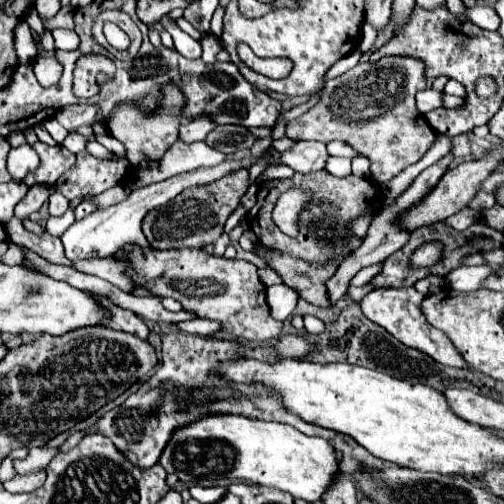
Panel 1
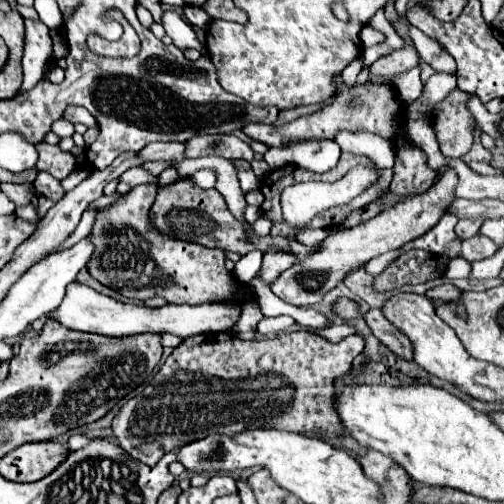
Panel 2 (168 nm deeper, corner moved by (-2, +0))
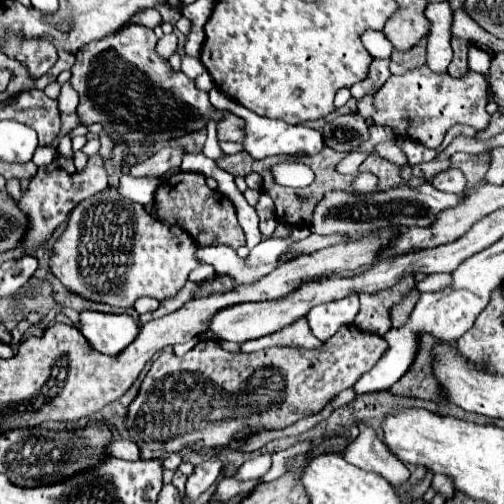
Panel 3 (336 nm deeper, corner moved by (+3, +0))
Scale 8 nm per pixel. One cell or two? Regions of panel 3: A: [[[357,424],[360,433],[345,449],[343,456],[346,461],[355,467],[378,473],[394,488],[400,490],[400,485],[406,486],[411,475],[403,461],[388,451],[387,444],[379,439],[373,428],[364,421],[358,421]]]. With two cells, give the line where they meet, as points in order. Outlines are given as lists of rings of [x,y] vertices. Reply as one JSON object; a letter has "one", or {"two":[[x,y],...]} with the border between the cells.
{"A":"one"}

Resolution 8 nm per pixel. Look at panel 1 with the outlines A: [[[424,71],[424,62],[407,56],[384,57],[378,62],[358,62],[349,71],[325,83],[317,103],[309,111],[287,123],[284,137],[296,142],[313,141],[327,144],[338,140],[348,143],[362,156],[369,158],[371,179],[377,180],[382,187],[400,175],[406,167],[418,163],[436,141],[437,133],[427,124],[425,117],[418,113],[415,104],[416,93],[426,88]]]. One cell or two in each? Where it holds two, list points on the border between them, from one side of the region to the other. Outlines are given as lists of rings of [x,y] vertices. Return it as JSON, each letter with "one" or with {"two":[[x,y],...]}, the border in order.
{"A":"one"}

